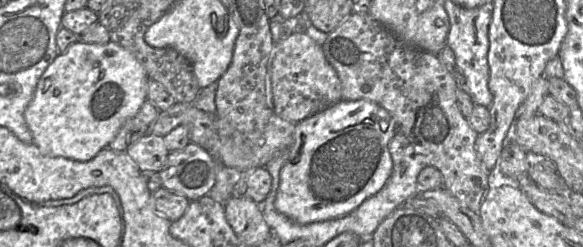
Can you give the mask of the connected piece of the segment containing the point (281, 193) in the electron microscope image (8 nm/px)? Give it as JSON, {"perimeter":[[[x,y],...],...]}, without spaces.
{"perimeter":[[[340,100],[296,123],[288,159],[280,170],[276,210],[299,224],[353,212],[388,182],[393,171],[389,144],[396,133],[391,114],[368,100]]]}

